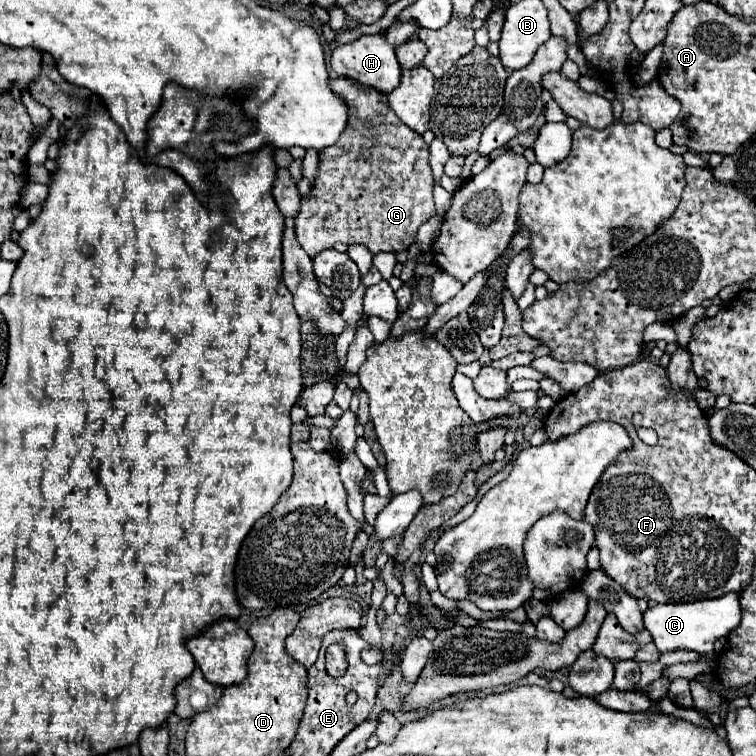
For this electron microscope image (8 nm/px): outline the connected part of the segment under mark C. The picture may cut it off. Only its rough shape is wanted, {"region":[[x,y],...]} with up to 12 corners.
{"region":[[738,594],[656,604],[642,620],[660,654],[714,654],[740,624]]}

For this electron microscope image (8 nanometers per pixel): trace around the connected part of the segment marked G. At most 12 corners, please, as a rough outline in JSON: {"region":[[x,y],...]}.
{"region":[[350,78],[348,130],[318,154],[296,216],[336,242],[402,252],[436,212],[428,144]]}

